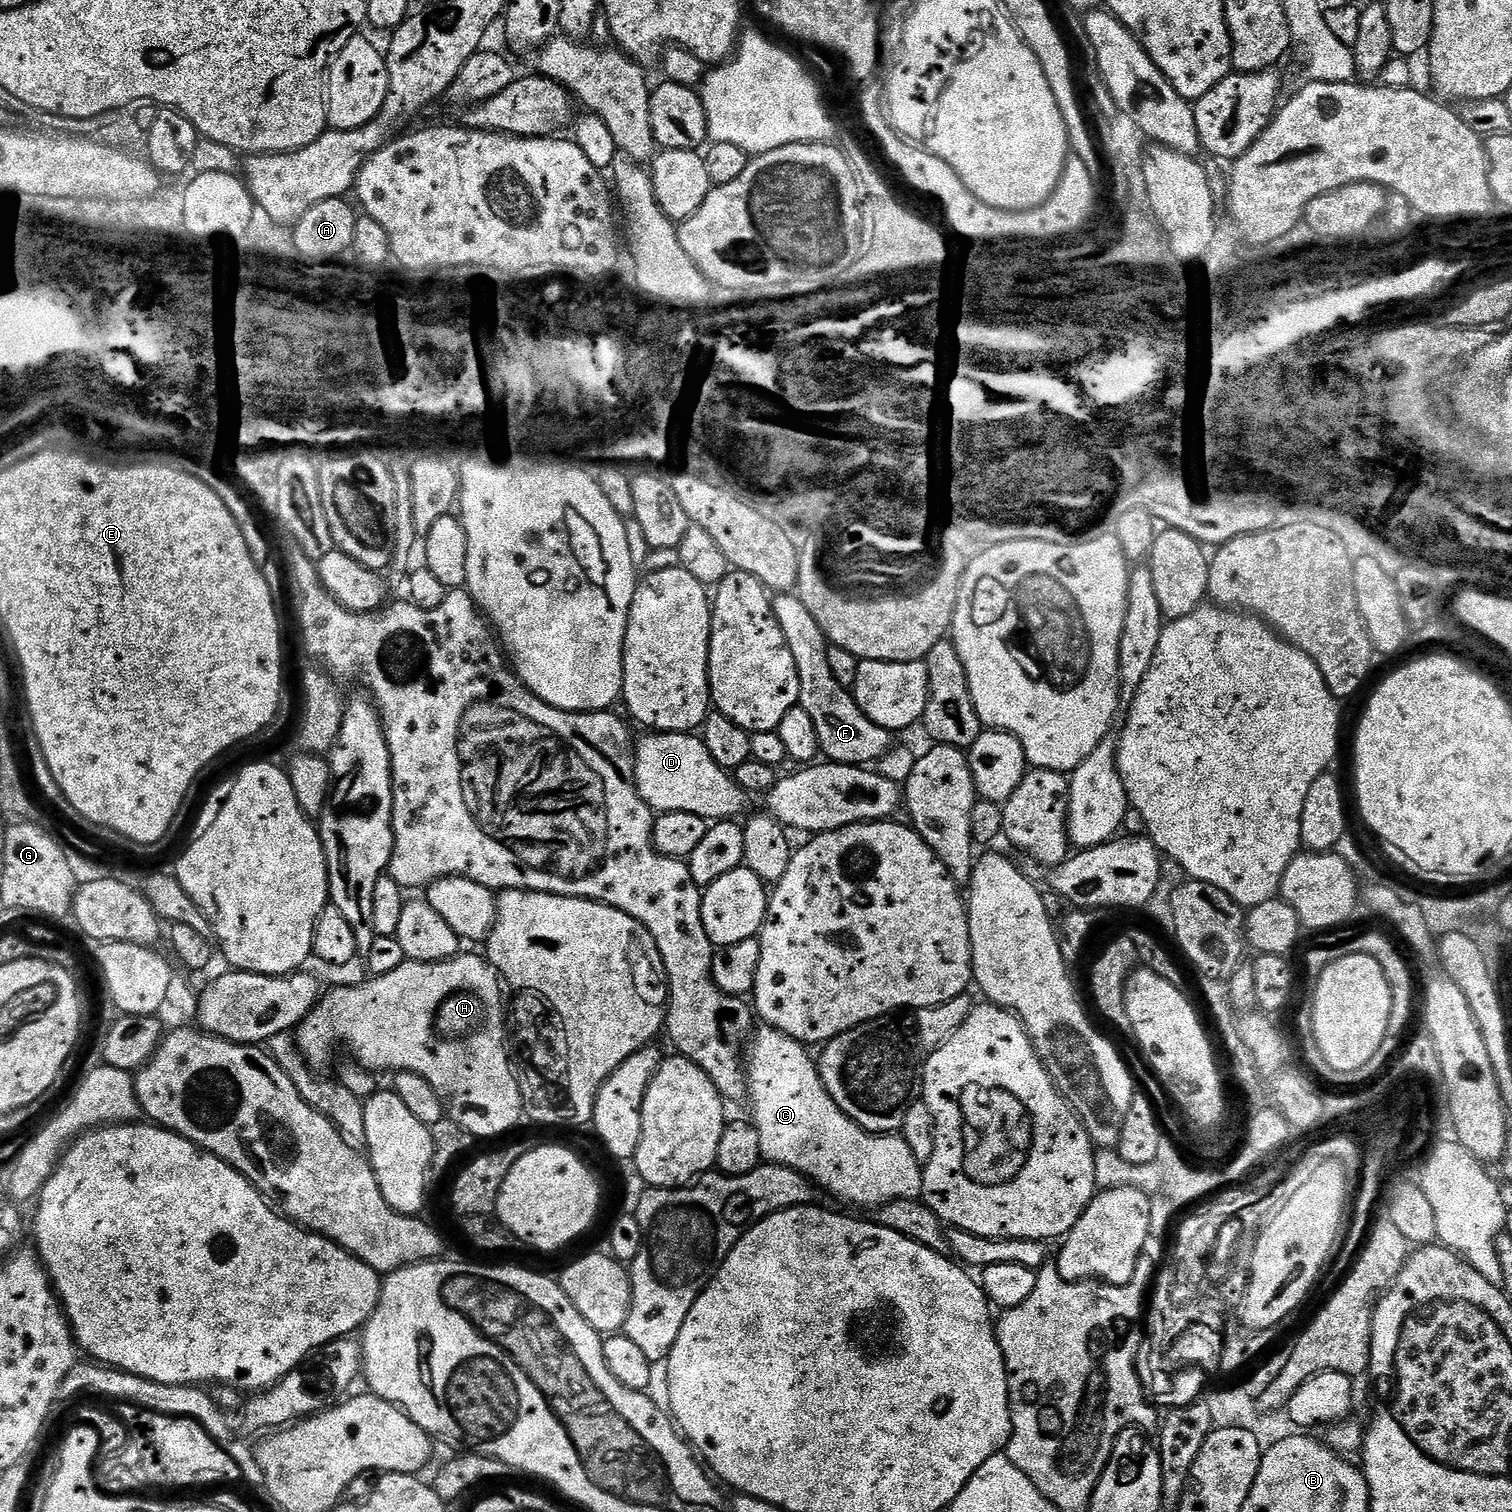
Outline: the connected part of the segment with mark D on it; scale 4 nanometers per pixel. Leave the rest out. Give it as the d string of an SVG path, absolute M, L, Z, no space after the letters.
M652 732L635 741L634 759L636 789L651 806L653 813L686 810L698 814L703 820L715 822L739 817L744 808L746 794L735 779L710 758L703 739L686 732Z

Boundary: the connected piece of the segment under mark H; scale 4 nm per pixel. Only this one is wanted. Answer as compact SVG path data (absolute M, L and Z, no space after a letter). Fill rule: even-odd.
M461 954L458 956L453 956L450 960L443 960L442 962L418 962L417 960L409 960L405 959L405 962L402 966L398 966L398 970L390 970L390 974L382 974L381 976L374 976L368 979L365 979L365 984L348 984L345 988L332 988L323 993L320 999L316 1001L316 1005L313 1006L312 1012L309 1013L307 1017L298 1025L294 1032L294 1039L296 1042L296 1047L300 1049L300 1055L304 1057L305 1061L313 1069L320 1070L324 1063L327 1062L328 1059L332 1056L332 1051L335 1050L339 1044L345 1044L346 1047L349 1048L350 1051L356 1055L355 1063L359 1065L361 1068L367 1068L371 1070L373 1073L381 1074L380 1072L388 1072L387 1074L395 1074L397 1072L413 1072L414 1074L418 1074L422 1078L426 1078L426 1082L430 1082L430 1086L434 1086L434 1090L438 1094L438 1098L444 1104L444 1111L446 1113L447 1119L453 1120L454 1122L458 1122L458 1126L462 1126L467 1130L471 1136L474 1138L480 1138L480 1136L500 1136L503 1132L508 1132L511 1130L512 1127L515 1126L519 1120L522 1120L524 1116L524 1105L526 1103L526 1096L520 1093L520 1084L516 1081L516 1076L512 1073L512 1066L508 1062L508 1052L510 1056L510 1050L504 1046L504 1020L506 1024L506 1000L500 997L500 988L502 989L502 980L501 977L498 975L495 968L492 967L491 964L488 963L487 959L483 955L480 956L467 956L467 954Z

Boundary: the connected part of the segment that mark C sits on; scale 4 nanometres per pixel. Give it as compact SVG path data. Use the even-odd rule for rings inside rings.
M760 1026L751 1033L750 1043L746 1048L746 1075L748 1078L746 1100L747 1103L752 1103L752 1116L750 1115L750 1120L751 1123L755 1124L758 1130L758 1146L760 1147L761 1157L763 1157L767 1163L785 1164L787 1168L798 1170L806 1179L812 1181L817 1189L824 1191L825 1188L830 1195L837 1196L838 1199L845 1200L848 1204L857 1204L860 1208L875 1210L895 1200L917 1199L924 1190L924 1170L922 1165L918 1162L918 1158L914 1158L914 1153L910 1150L910 1146L906 1146L903 1135L867 1132L866 1130L862 1130L862 1126L855 1124L855 1122L838 1106L838 1102L834 1102L834 1098L830 1098L830 1094L826 1090L826 1086L820 1077L820 1069L817 1061L814 1059L814 1056L811 1056L808 1052L811 1051L809 1051L805 1045L800 1044L794 1038L790 1038L786 1034L782 1034L773 1028Z

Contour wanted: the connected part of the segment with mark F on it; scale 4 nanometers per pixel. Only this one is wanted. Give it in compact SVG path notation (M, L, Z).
M777 595L772 601L772 609L778 618L778 626L782 626L782 634L794 654L800 683L799 707L804 708L806 714L810 714L814 721L821 753L837 764L875 765L893 749L893 733L874 723L860 709L851 691L842 687L838 678L834 678L828 661L829 641L818 622L814 622L814 614L810 614L810 610L806 610L806 606L800 601L799 595Z

